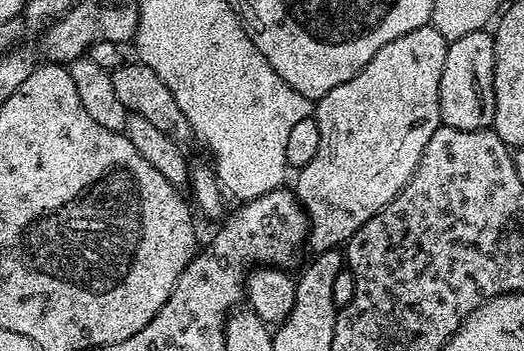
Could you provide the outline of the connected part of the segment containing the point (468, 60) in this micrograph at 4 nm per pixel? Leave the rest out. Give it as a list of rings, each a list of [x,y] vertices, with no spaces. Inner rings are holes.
[[[489,29],[468,32],[468,36],[453,39],[444,56],[444,72],[440,72],[440,116],[443,126],[460,128],[464,132],[489,130],[494,126],[498,100],[494,92],[496,69],[496,38]]]

